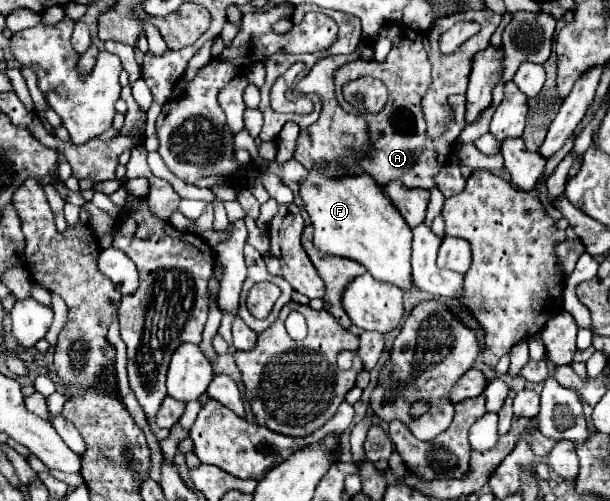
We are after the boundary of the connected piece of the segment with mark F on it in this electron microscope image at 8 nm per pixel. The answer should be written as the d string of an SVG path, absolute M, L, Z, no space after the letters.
M313 167L307 171L307 177L299 181L299 197L303 199L303 207L311 217L313 225L313 245L329 255L349 257L361 263L375 279L397 285L399 289L411 287L411 229L407 227L401 213L391 203L389 195L371 175L343 175L343 177L327 177L321 167Z

